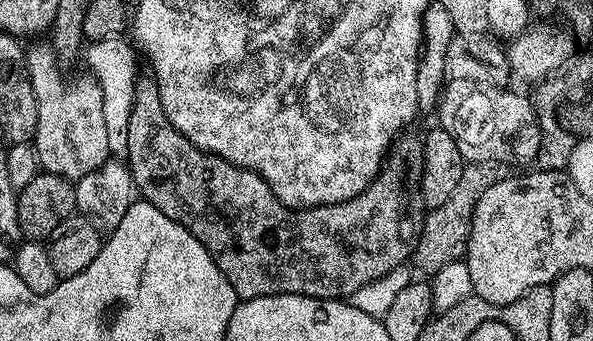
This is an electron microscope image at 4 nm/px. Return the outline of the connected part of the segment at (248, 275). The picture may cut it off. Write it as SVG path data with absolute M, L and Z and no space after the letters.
M141 77L136 80L133 86L133 103L129 106L129 120L127 121L127 166L129 172L133 175L133 185L139 192L140 198L144 202L155 205L155 209L159 209L159 213L167 213L167 217L171 217L171 221L182 223L196 237L203 245L203 249L207 249L207 253L211 253L215 265L219 265L223 277L227 277L231 289L235 289L238 300L267 297L268 295L306 295L316 299L344 300L346 297L352 297L355 289L361 289L363 285L367 285L387 273L391 273L391 269L402 266L406 262L405 258L408 255L410 258L411 252L417 246L423 222L423 212L426 210L425 202L421 196L423 139L420 134L409 134L402 133L393 140L386 154L385 162L381 165L380 173L373 178L371 185L367 185L367 189L363 189L363 193L359 193L355 197L335 205L323 205L322 207L310 207L308 209L284 207L275 197L275 193L271 193L269 183L263 181L263 177L259 177L259 173L255 173L246 167L235 165L218 155L212 155L209 151L201 151L187 137L183 137L183 133L179 133L179 129L175 129L175 125L171 125L171 121L163 113L163 101L159 101L159 91L156 82L152 78L146 77L144 79L144 77Z

